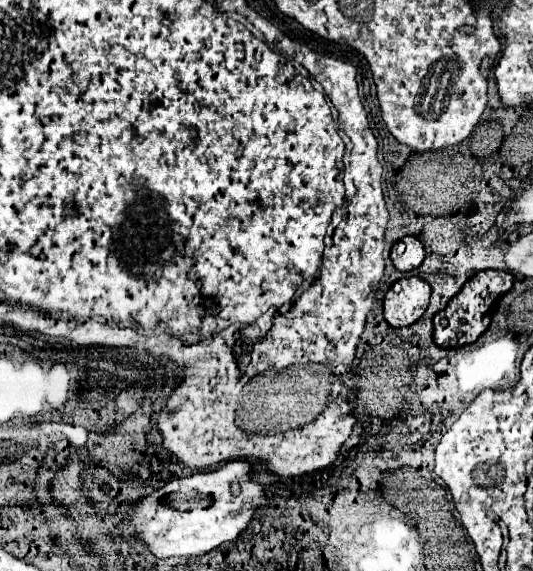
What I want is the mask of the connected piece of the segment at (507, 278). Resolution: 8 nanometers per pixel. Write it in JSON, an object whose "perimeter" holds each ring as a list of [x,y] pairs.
{"perimeter":[[[484,270],[474,274],[462,290],[448,302],[446,310],[438,312],[434,316],[434,342],[442,348],[458,348],[464,344],[474,342],[490,324],[492,304],[498,296],[506,294],[512,288],[514,276],[510,272],[498,272],[498,270]]]}

